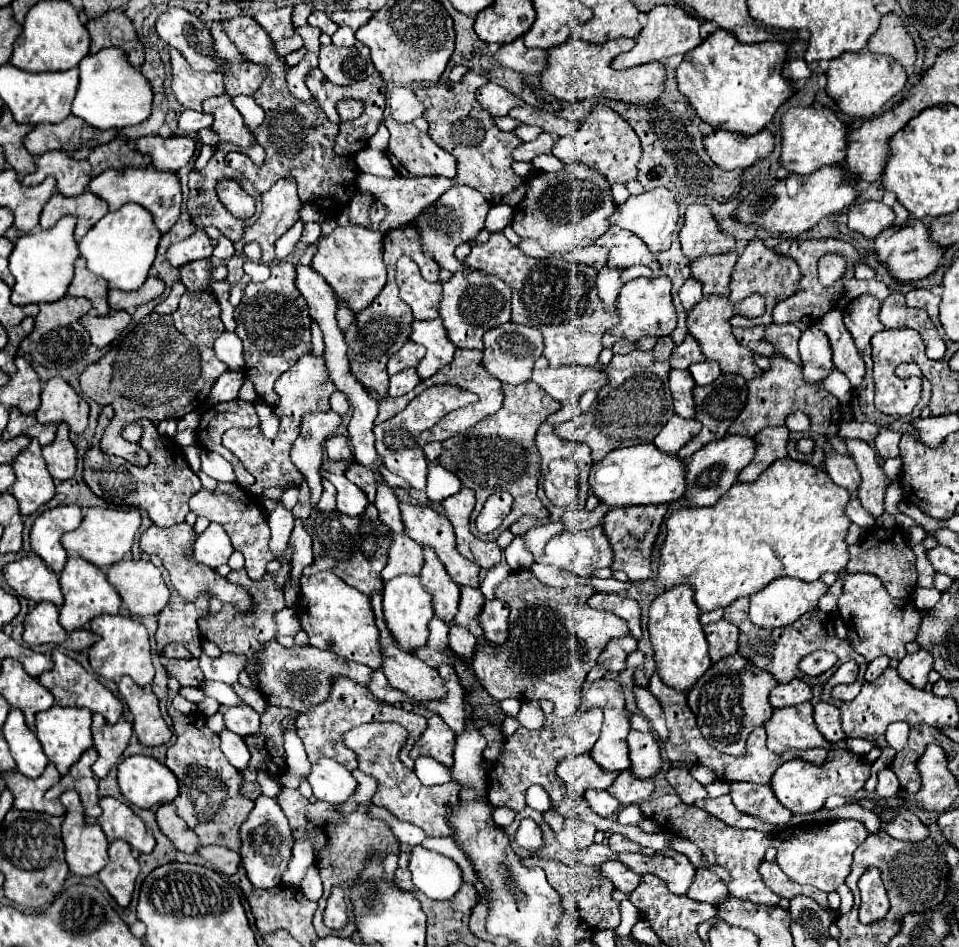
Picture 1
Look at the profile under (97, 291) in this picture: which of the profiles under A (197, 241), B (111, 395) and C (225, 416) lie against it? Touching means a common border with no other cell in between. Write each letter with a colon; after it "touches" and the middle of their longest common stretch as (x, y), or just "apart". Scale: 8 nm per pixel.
A: apart
B: apart
C: apart

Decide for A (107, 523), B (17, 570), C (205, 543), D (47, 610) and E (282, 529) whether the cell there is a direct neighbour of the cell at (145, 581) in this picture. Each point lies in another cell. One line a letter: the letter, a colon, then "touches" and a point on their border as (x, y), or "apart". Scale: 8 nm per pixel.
A: touches (117, 562)
B: apart
C: apart
D: apart
E: apart

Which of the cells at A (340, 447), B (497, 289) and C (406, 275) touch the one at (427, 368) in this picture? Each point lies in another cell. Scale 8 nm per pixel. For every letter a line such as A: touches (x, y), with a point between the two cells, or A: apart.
A: apart
B: touches (446, 333)
C: touches (425, 320)

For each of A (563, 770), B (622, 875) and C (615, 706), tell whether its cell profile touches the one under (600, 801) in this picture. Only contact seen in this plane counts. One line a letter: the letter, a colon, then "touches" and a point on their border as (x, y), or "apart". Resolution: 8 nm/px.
A: touches (595, 789)
B: apart
C: apart

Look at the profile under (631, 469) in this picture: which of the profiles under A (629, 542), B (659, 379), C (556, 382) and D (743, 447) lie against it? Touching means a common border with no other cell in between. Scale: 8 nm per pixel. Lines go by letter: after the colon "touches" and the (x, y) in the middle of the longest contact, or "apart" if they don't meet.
A: touches (641, 504)
B: touches (623, 447)
C: apart
D: touches (685, 480)

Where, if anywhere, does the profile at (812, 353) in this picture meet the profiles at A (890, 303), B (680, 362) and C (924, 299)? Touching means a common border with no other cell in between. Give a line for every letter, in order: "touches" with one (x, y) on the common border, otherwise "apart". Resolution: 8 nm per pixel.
A: apart
B: apart
C: apart

